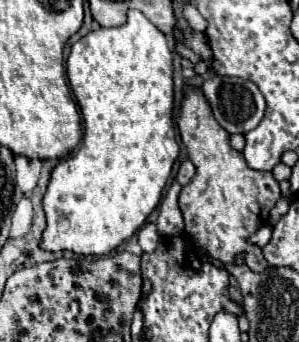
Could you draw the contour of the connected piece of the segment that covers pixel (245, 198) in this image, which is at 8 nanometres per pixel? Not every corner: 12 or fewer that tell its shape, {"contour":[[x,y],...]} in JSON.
{"contour":[[201,90],[177,126],[193,180],[187,236],[223,264],[267,260],[249,236],[281,198],[271,172],[229,146]]}

